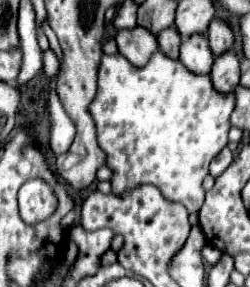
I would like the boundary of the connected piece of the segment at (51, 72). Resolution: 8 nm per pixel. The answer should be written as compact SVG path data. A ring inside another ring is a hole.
M52 49L44 53L44 73L48 73L48 77L54 77L58 73L58 59L52 55Z

